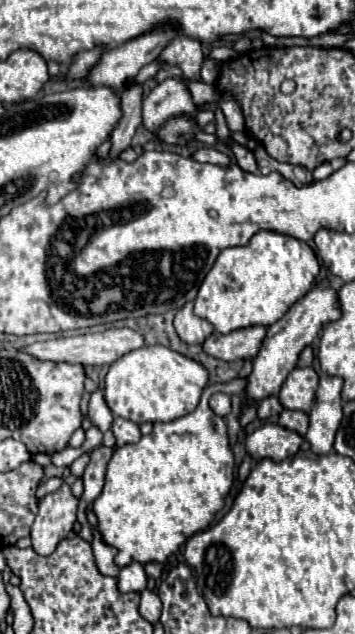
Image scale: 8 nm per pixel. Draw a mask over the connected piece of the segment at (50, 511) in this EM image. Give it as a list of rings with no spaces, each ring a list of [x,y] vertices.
[[[62,484],[56,492],[50,492],[40,500],[36,520],[32,524],[32,548],[46,556],[52,554],[60,540],[64,540],[76,522],[78,500],[68,484]]]

